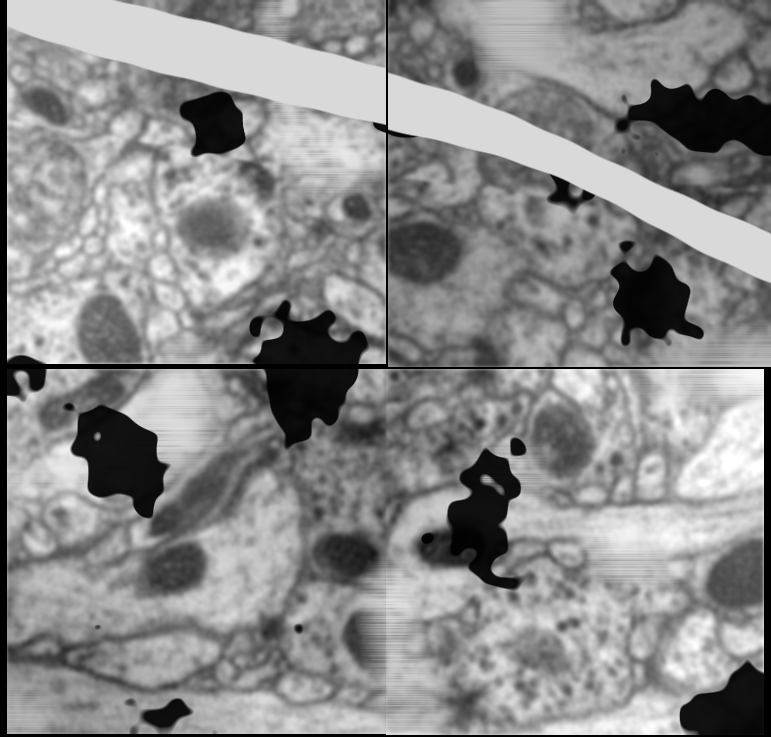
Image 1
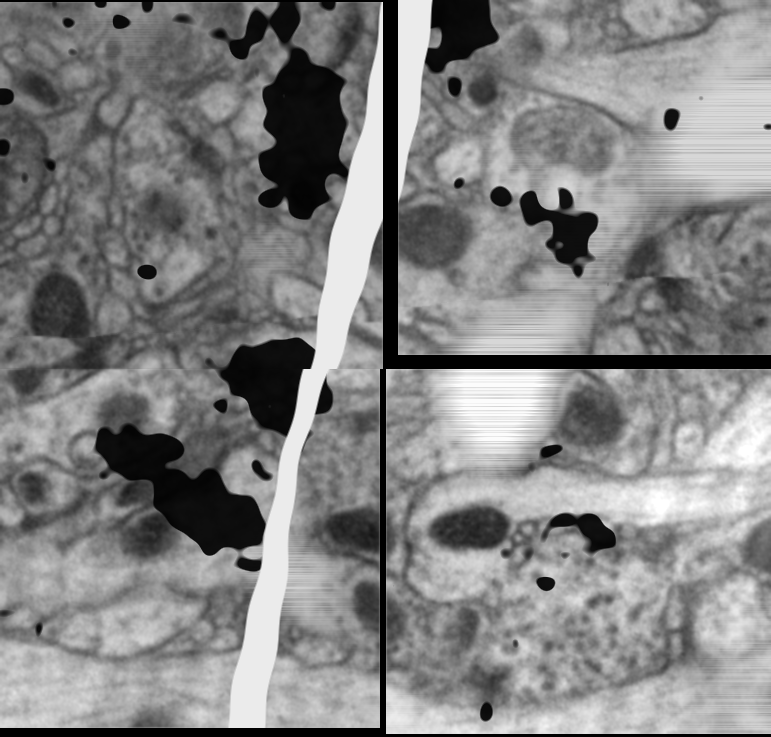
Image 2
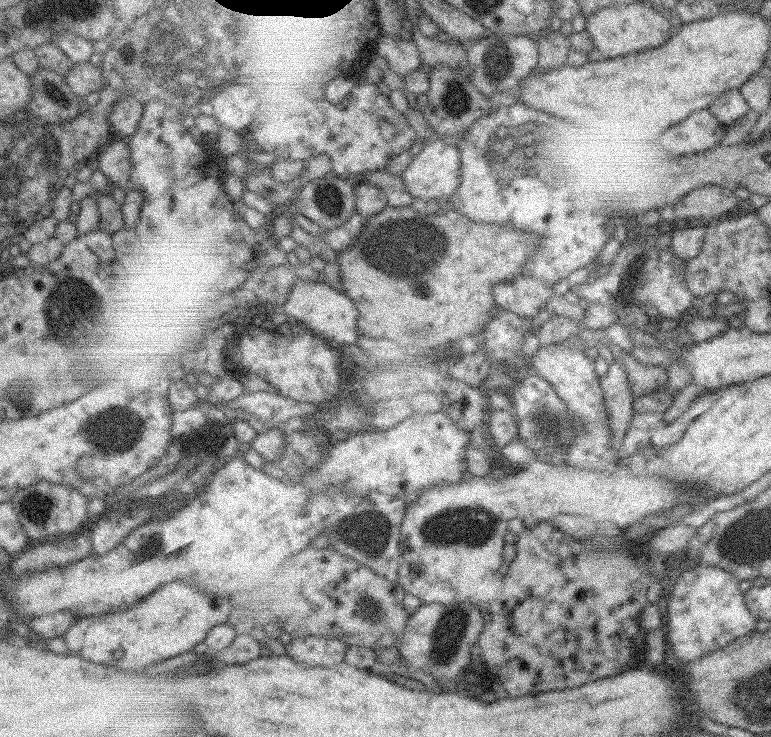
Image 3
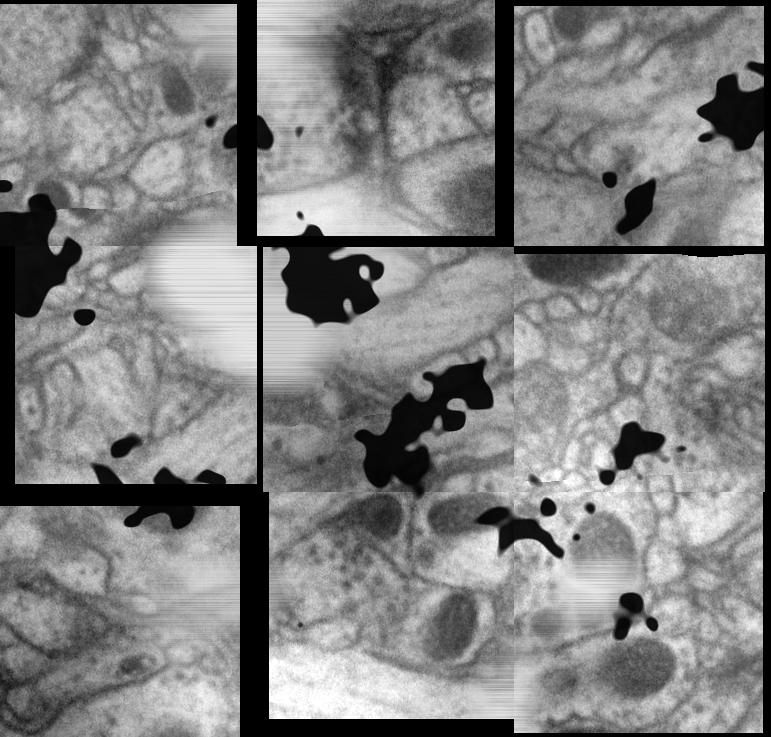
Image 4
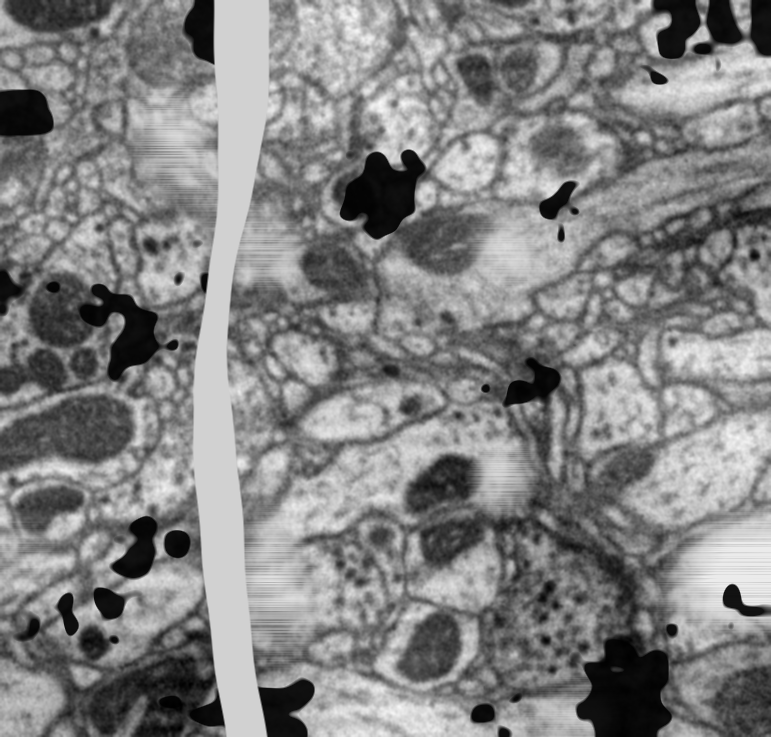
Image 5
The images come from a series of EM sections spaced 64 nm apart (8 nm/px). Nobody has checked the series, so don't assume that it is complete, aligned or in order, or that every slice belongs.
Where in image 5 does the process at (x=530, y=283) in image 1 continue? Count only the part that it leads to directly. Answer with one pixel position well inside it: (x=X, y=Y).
(x=566, y=302)

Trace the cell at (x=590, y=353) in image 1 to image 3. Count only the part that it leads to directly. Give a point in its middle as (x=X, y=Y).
(x=564, y=366)

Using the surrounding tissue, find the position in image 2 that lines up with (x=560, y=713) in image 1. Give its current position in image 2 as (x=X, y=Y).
(x=588, y=691)

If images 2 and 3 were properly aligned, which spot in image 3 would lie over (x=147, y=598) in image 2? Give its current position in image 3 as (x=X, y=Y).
(x=170, y=608)

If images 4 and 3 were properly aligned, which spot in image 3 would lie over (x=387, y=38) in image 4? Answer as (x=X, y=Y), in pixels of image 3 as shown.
(x=665, y=536)

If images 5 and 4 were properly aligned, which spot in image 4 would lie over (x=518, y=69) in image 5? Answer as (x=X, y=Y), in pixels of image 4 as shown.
(x=210, y=73)

